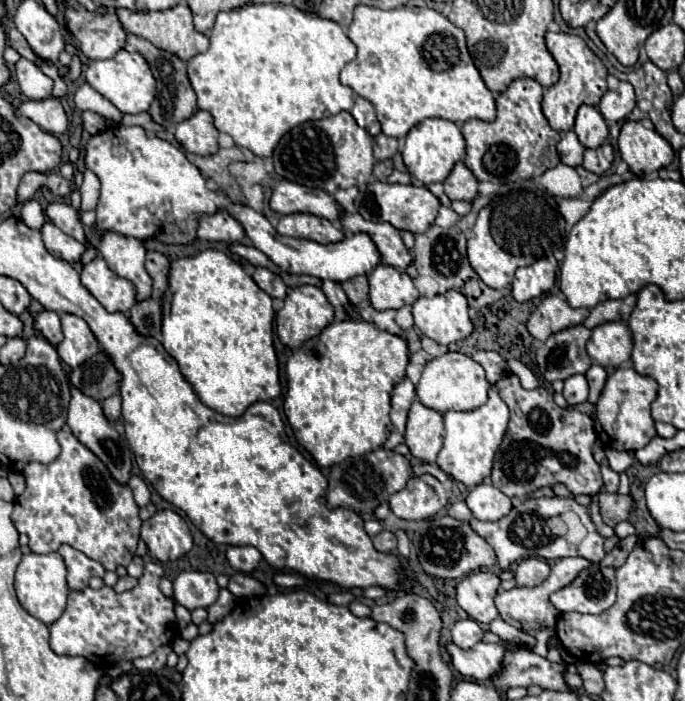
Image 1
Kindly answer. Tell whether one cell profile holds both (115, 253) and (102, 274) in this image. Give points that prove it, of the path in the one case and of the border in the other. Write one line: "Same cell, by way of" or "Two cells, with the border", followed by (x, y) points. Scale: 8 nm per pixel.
Two cells, with the border (100, 257), (104, 259), (114, 273), (124, 277), (124, 279), (130, 279), (134, 283), (137, 291), (137, 301)

